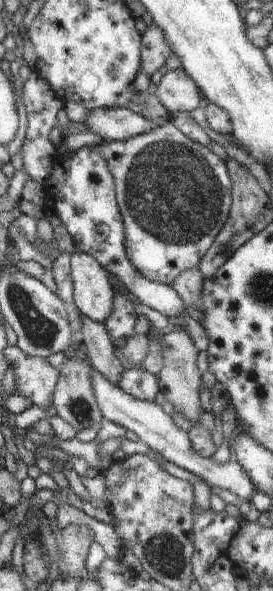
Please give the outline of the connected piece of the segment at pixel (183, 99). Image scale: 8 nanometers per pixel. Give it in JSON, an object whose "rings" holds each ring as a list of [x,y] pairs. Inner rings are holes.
{"rings":[[[183,67],[168,71],[158,83],[155,96],[169,112],[186,112],[204,105],[205,96]]]}

